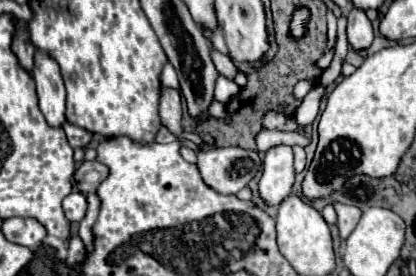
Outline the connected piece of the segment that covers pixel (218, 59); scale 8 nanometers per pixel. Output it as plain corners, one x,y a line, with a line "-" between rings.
214,49
214,51
210,53
210,57
214,59
214,65
216,65
216,69
218,69
220,75
224,75
224,77
228,77
228,79
234,79
236,67
234,67
234,63
232,63
232,59
230,59
228,55
222,55
220,51

